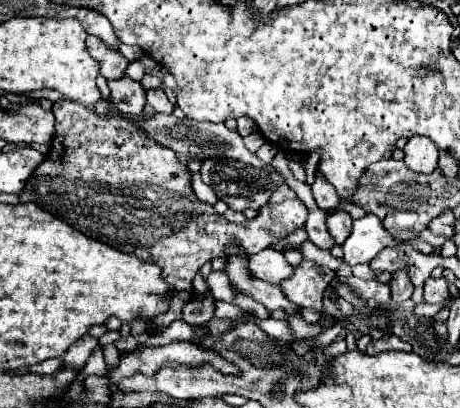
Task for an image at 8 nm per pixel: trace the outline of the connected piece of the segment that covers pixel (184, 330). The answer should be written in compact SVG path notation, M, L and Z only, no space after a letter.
M174 321L166 331L150 337L142 345L166 345L168 341L188 341L188 339L194 339L196 335L198 335L198 331L194 325L188 325L184 321Z

